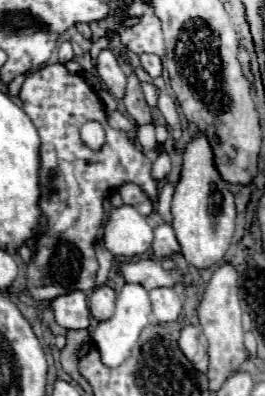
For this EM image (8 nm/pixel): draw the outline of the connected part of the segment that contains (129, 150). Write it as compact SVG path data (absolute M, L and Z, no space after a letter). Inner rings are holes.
M62 63L46 65L46 67L30 73L26 77L26 81L22 83L20 99L22 99L24 113L32 119L32 123L38 129L38 135L42 139L42 145L40 145L40 201L38 201L38 205L40 205L42 215L46 217L46 229L36 239L36 251L34 251L32 261L28 263L28 269L26 269L26 289L24 289L24 293L34 301L52 301L58 295L66 295L66 293L72 293L72 291L78 291L78 289L80 291L92 291L94 285L96 285L94 281L96 281L96 271L98 271L98 261L96 261L96 255L94 255L94 241L96 241L98 229L100 229L102 219L104 219L104 209L102 209L104 197L108 197L108 193L118 189L122 183L132 181L132 183L140 185L152 201L156 201L158 181L152 177L152 161L132 143L134 131L130 135L126 135L126 133L116 131L108 125L106 111L104 111L104 105L98 99L98 95L88 87L88 83L83 76L78 73L70 73ZM90 119L100 121L102 127L106 129L106 143L98 153L90 151L80 141L80 127ZM64 163L72 163L76 179L82 181L80 183L82 193L78 197L80 213L72 223L60 221L60 215L62 215L62 211L66 209L66 203L68 203L68 193L64 189L66 183L64 183L64 175L62 175L62 165Z

